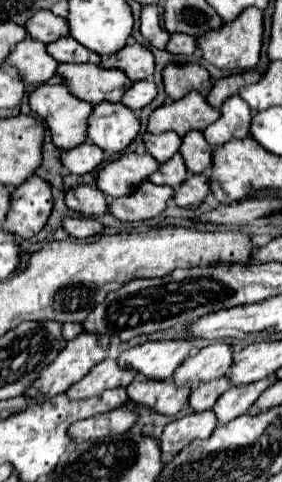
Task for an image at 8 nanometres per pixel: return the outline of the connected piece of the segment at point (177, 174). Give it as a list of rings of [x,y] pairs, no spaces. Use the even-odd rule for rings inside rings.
[[[177,153],[177,155],[173,155],[167,163],[163,163],[163,165],[159,167],[159,171],[155,171],[155,173],[149,177],[149,181],[155,183],[155,185],[169,185],[169,187],[175,189],[177,185],[181,185],[181,181],[185,181],[187,175],[189,175],[189,173],[187,173],[185,161],[183,161],[183,157]]]

